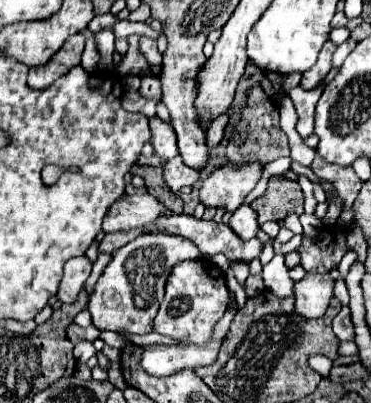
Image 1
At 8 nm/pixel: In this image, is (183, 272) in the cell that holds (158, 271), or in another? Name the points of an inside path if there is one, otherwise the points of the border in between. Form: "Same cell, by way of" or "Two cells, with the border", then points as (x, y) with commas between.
Two cells, with the border (153, 330), (155, 316), (160, 308), (160, 303), (162, 303), (165, 297), (168, 277), (170, 277), (174, 267), (182, 261), (204, 258)

